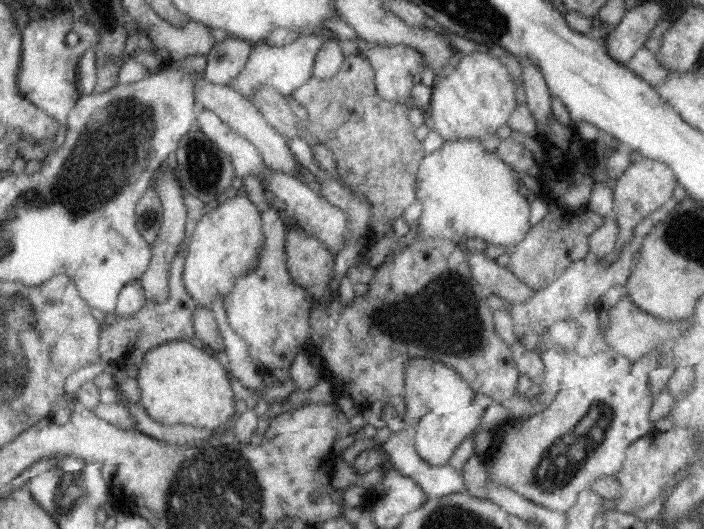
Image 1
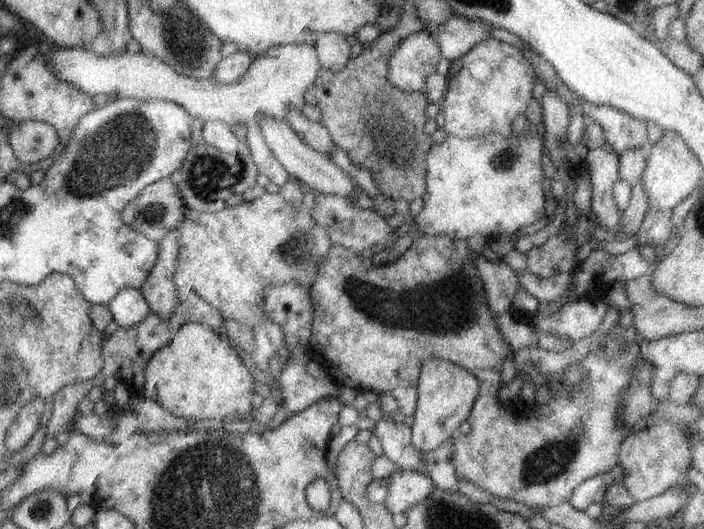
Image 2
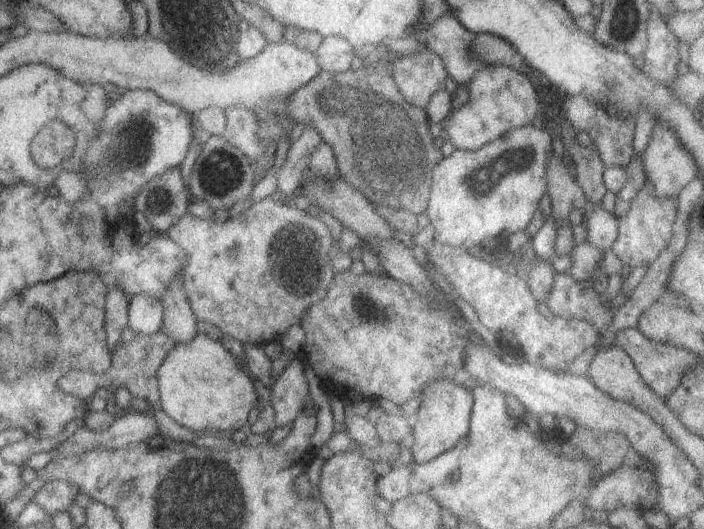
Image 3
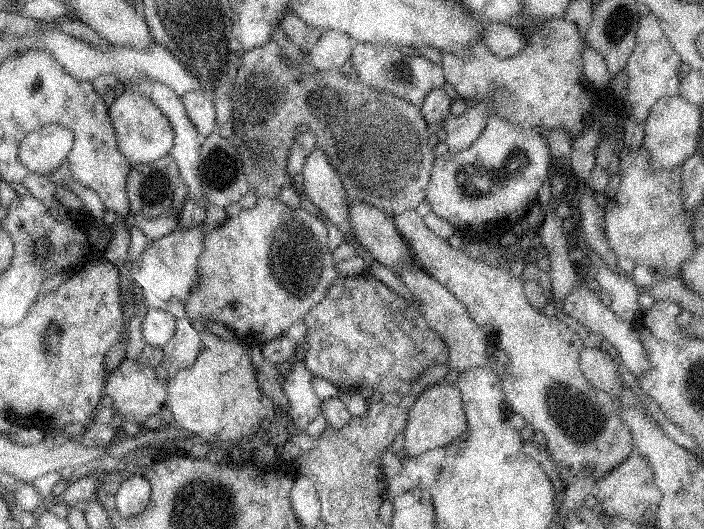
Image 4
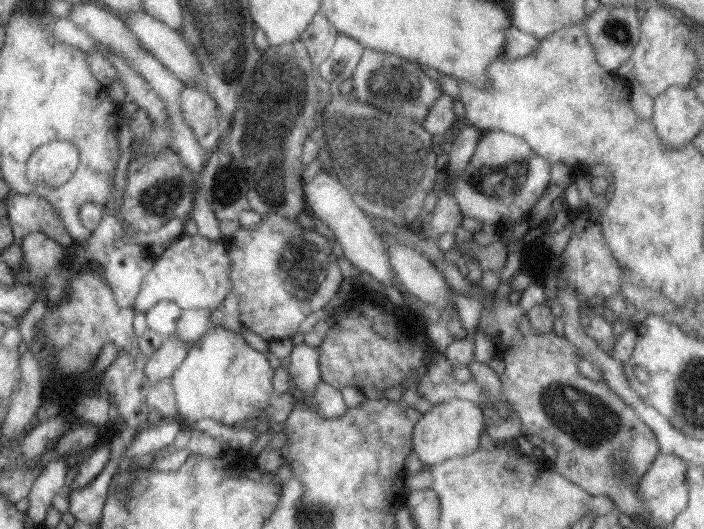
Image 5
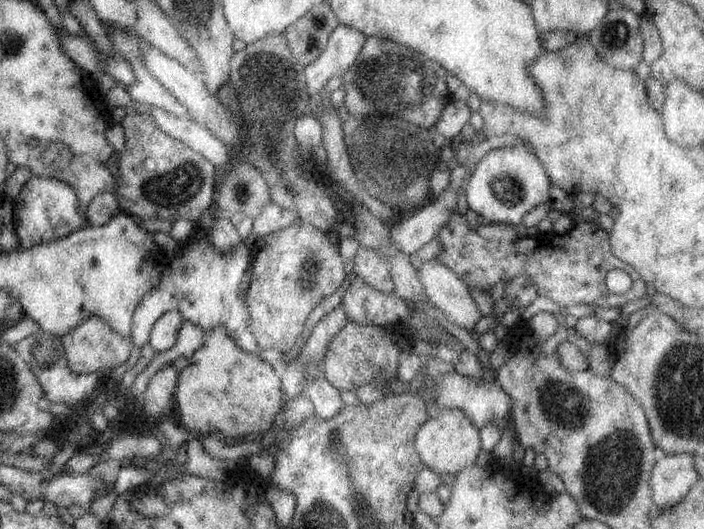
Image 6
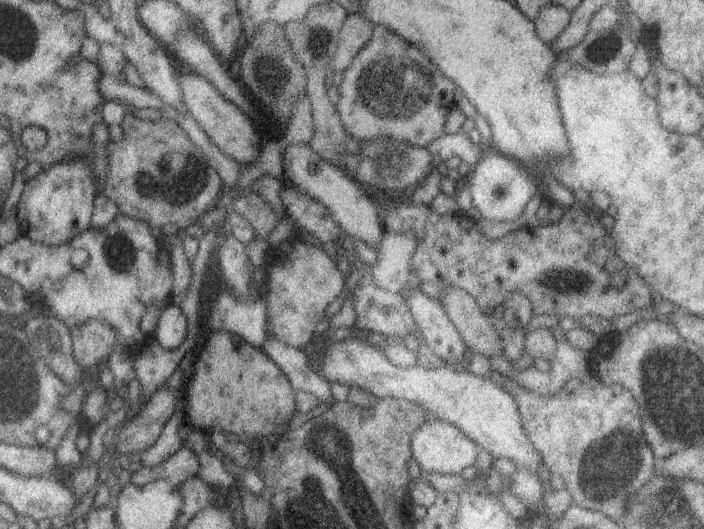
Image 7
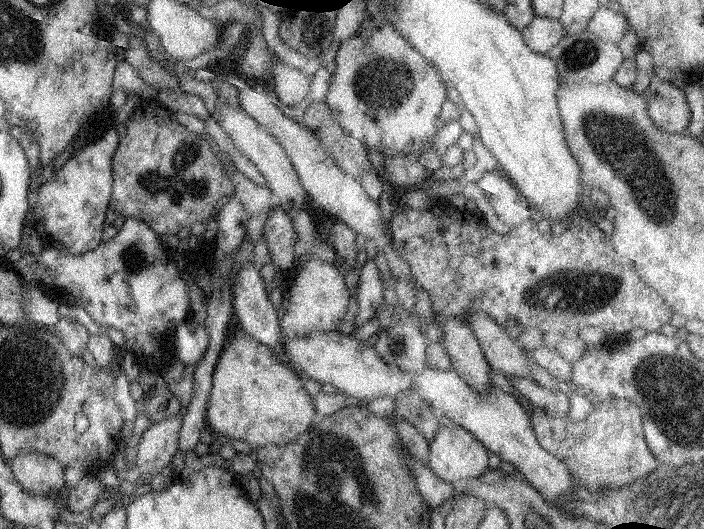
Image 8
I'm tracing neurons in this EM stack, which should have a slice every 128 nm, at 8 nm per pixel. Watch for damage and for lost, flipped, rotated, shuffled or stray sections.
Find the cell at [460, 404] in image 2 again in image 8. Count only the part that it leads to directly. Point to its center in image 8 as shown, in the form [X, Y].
[454, 454]

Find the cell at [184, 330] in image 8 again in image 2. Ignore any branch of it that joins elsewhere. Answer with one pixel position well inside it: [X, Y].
[128, 309]

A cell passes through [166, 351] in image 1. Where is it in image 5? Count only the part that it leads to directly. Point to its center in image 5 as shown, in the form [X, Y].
[220, 376]

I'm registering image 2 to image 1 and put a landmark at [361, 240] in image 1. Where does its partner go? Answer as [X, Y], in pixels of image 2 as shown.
[374, 229]

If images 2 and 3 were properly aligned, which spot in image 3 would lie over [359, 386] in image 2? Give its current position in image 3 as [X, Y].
[356, 398]

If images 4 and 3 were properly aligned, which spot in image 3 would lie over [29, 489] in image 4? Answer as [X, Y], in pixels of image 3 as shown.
[22, 483]

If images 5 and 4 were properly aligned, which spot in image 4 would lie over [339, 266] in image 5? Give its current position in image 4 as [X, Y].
[335, 261]

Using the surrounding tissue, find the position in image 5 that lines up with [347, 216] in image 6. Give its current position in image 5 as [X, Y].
[338, 223]

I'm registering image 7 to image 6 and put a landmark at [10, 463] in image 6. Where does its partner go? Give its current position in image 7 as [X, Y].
[15, 468]

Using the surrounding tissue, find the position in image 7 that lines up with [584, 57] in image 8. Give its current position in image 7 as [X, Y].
[597, 57]

